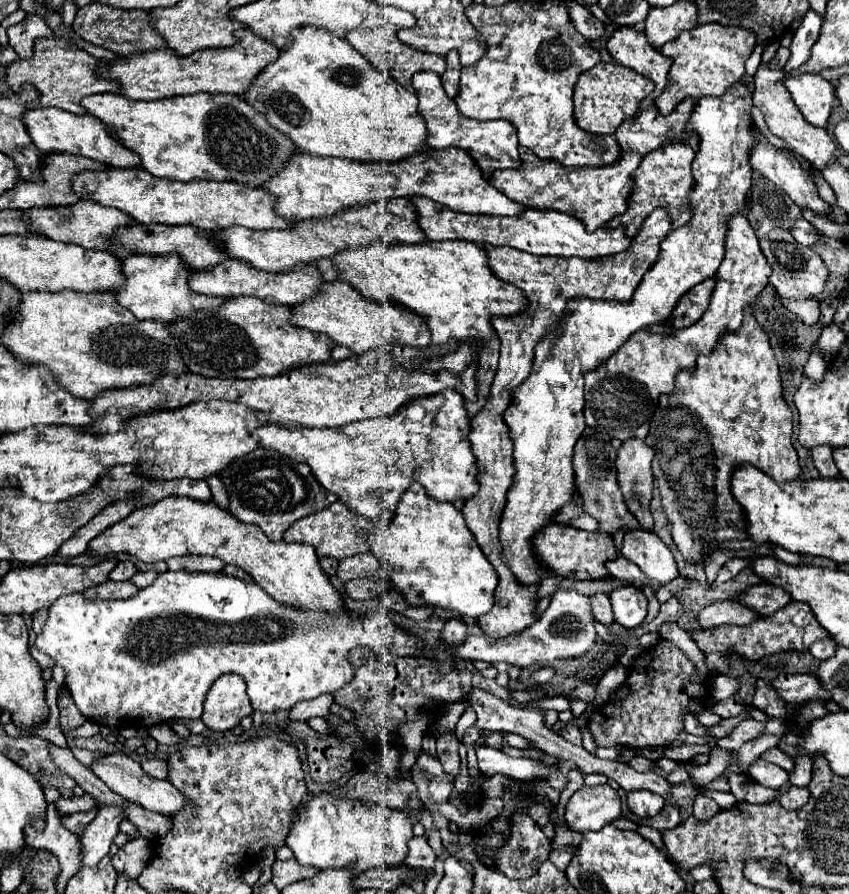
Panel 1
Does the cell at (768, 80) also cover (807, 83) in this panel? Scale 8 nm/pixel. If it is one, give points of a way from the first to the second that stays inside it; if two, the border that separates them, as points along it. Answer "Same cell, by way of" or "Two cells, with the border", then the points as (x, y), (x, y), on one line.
Two cells, with the border (784, 82), (795, 105), (803, 112), (807, 121), (811, 122), (811, 125), (814, 126), (826, 127)

